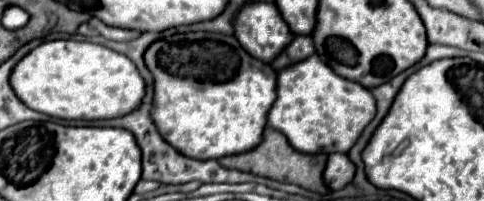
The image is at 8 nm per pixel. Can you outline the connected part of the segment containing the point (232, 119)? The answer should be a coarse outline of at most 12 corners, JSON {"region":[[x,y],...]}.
{"region":[[235,36],[145,52],[151,118],[191,158],[263,140],[277,72]]}

